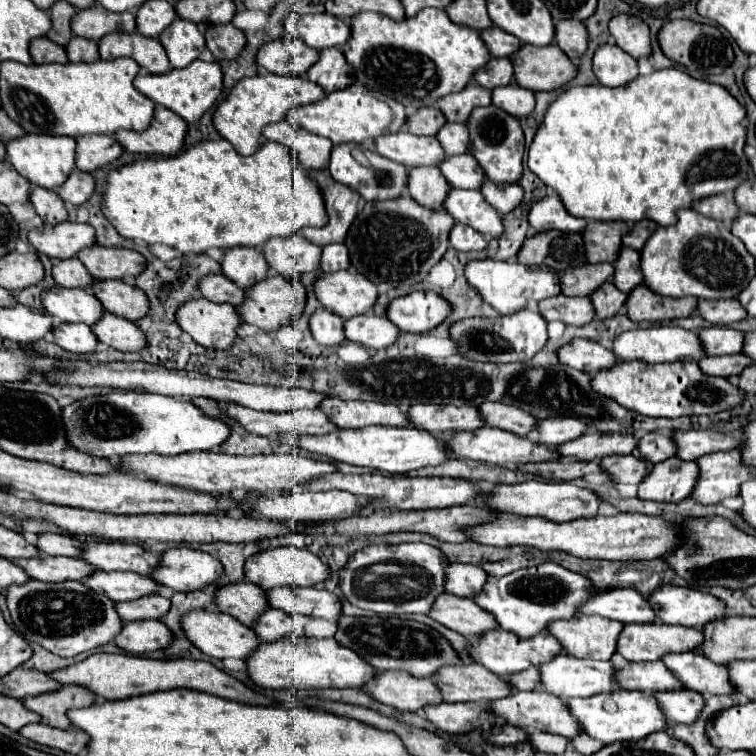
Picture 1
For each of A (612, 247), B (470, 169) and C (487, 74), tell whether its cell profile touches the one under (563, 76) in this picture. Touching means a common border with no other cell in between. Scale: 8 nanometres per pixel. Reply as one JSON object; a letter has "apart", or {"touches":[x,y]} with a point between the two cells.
{"A":"apart","B":"apart","C":{"touches":[513,69]}}

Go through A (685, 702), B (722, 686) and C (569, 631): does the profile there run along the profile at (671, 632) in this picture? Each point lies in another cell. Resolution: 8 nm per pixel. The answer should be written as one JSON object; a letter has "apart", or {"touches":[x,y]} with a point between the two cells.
{"A":"apart","B":{"touches":[677,652]},"C":{"touches":[619,637]}}

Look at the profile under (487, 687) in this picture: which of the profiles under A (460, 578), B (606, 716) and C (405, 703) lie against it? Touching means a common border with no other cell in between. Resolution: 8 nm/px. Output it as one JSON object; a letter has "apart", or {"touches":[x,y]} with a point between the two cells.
{"A":"apart","B":"apart","C":{"touches":[439,689]}}

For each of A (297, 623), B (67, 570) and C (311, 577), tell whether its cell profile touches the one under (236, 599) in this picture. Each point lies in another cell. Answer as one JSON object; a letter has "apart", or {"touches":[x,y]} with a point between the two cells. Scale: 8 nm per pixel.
{"A":{"touches":[260,616]},"B":"apart","C":{"touches":[256,584]}}

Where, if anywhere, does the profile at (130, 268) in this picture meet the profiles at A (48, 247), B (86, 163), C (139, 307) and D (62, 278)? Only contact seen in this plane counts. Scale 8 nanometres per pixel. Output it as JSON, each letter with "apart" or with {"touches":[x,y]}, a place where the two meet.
{"A":{"touches":[86,248]},"B":"apart","C":{"touches":[113,279]},"D":{"touches":[85,267]}}

